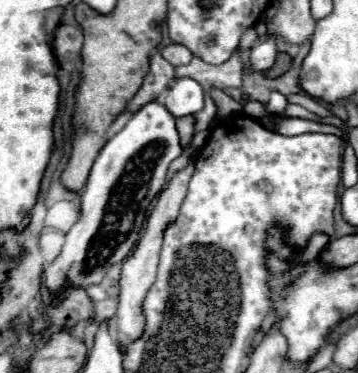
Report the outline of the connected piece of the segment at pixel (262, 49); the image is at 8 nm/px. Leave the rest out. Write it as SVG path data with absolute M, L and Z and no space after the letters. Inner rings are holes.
M267 38L265 42L257 42L253 48L251 48L251 66L255 70L269 70L275 62L275 56L277 56L277 50L275 50L275 38Z

